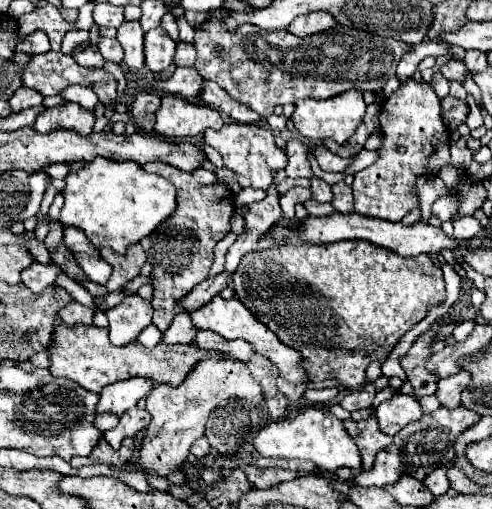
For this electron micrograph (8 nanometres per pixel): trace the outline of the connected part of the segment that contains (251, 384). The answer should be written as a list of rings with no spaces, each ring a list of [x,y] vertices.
[[[205,358],[177,388],[155,386],[147,396],[147,412],[151,414],[151,424],[143,438],[143,446],[137,460],[137,470],[153,476],[169,476],[179,472],[187,464],[187,456],[197,438],[203,436],[209,412],[225,398],[243,398],[257,406],[261,400],[261,386],[251,378],[245,362],[235,358]]]

